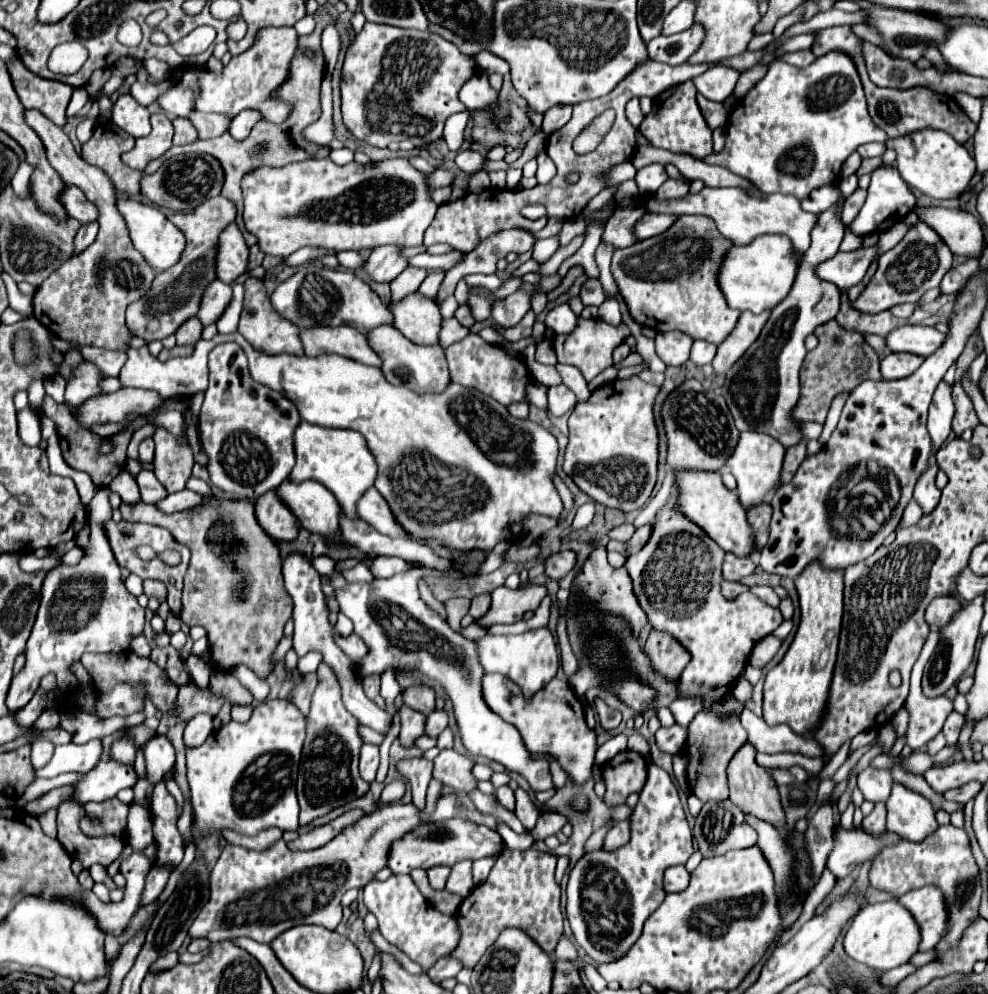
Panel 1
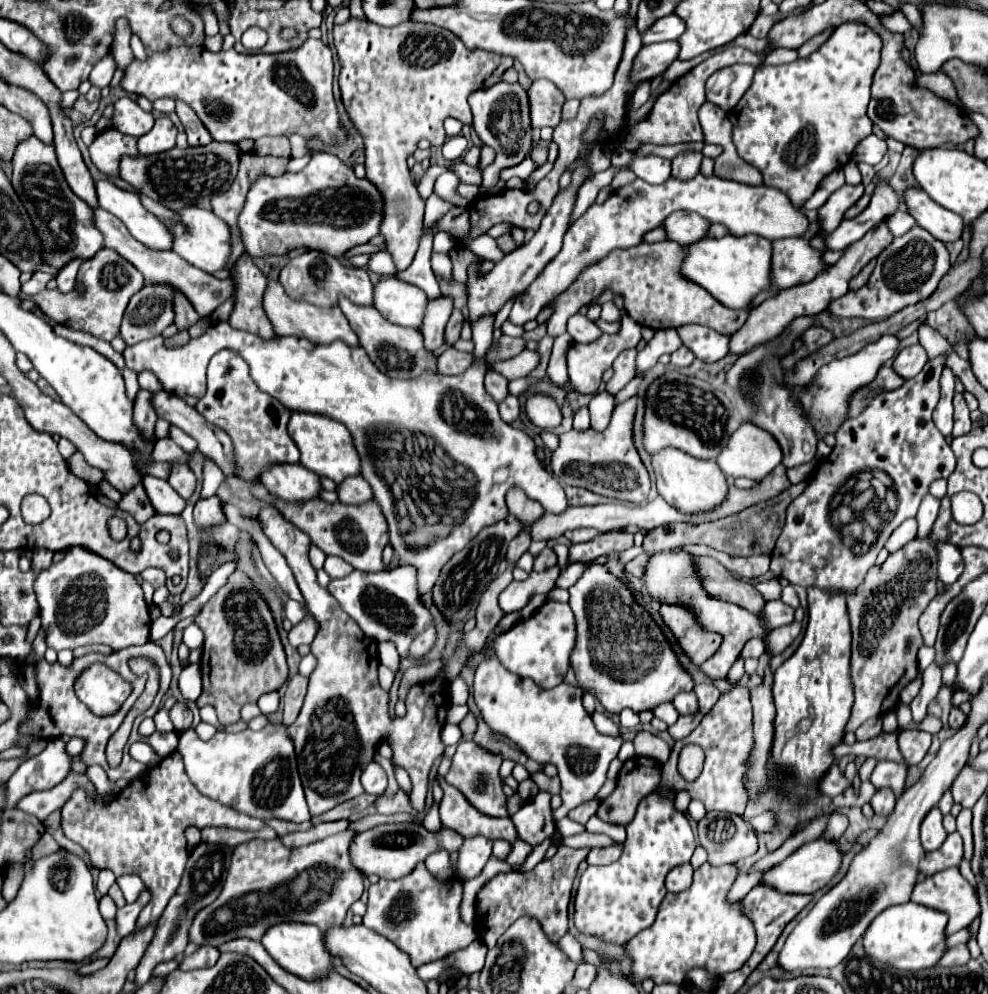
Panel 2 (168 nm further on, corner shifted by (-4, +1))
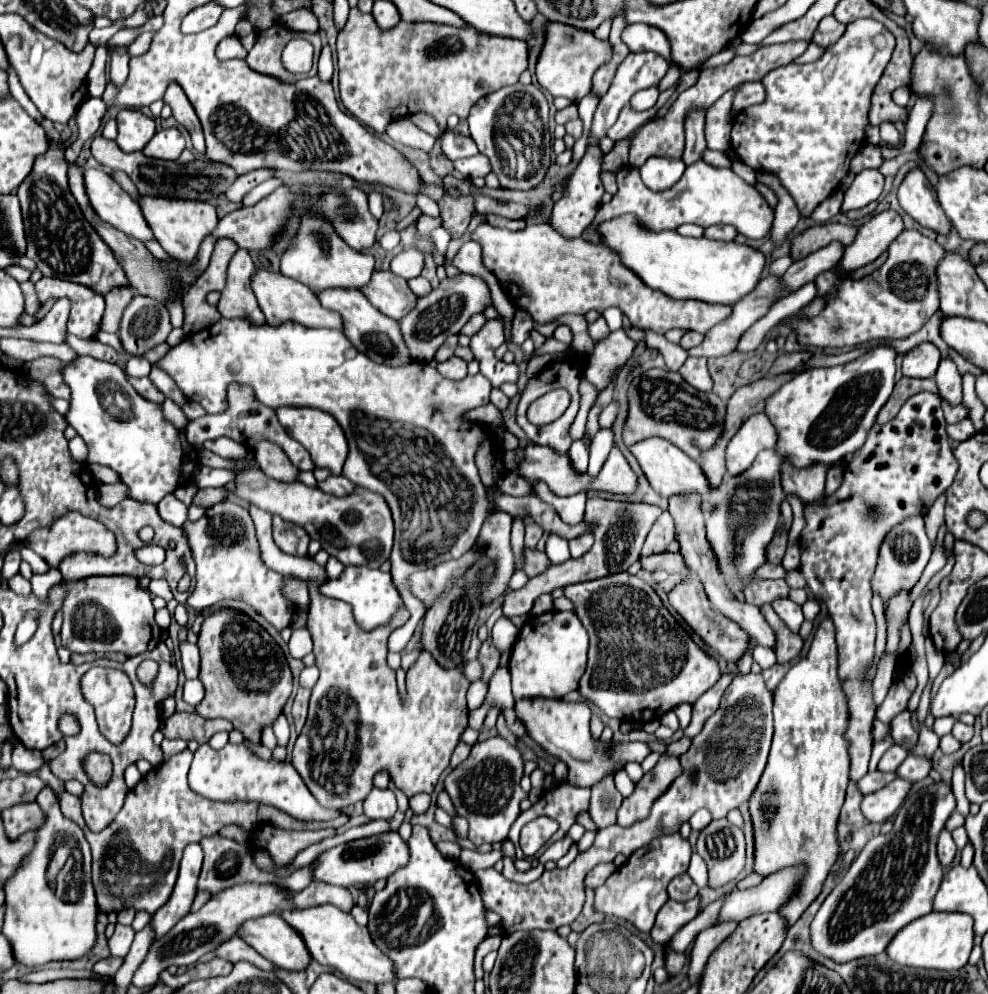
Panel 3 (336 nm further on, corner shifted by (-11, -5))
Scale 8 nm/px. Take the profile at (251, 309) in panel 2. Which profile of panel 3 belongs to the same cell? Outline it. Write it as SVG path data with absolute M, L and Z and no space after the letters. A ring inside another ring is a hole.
M238 249L228 265L228 283L222 289L218 311L226 319L246 319L254 325L264 325L264 313L258 307L256 295L252 293L252 275L256 265L248 251Z

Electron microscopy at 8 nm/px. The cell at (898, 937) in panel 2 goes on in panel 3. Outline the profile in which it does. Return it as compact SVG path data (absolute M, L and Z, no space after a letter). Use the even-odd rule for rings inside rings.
M928 913L920 919L914 919L906 927L902 927L886 947L886 955L904 965L916 969L942 969L954 971L968 963L972 951L972 917L964 913Z

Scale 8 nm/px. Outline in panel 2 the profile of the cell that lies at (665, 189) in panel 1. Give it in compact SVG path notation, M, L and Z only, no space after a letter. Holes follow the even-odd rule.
M683 151L673 159L673 177L689 179L699 171L703 153L701 151Z

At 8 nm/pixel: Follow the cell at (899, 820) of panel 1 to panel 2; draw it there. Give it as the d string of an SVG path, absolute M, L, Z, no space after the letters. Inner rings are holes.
M935 807L927 813L927 817L921 823L921 843L925 851L935 851L943 845L943 841L947 839L947 831L941 825L941 811Z

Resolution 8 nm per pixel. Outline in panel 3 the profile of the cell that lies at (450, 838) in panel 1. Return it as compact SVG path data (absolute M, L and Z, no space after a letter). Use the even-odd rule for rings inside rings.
M388 831L380 835L372 835L366 839L356 839L350 843L342 843L332 847L330 851L322 853L318 857L318 867L314 871L314 879L326 881L332 885L342 887L366 887L374 885L380 879L388 879L392 873L396 873L400 867L406 867L410 861L410 847L400 837L398 831Z

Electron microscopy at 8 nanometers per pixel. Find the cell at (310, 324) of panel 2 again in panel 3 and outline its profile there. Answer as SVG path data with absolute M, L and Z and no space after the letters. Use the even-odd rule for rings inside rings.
M258 271L258 275L254 275L252 279L252 289L256 293L256 299L258 299L258 305L262 309L262 313L266 315L266 321L270 325L282 325L286 321L296 321L296 323L302 323L304 327L328 327L328 329L338 329L338 331L344 331L344 325L342 325L342 317L336 313L336 311L330 311L326 307L322 307L320 299L316 297L316 293L308 287L304 287L302 283L296 283L280 273L270 273L270 271Z

